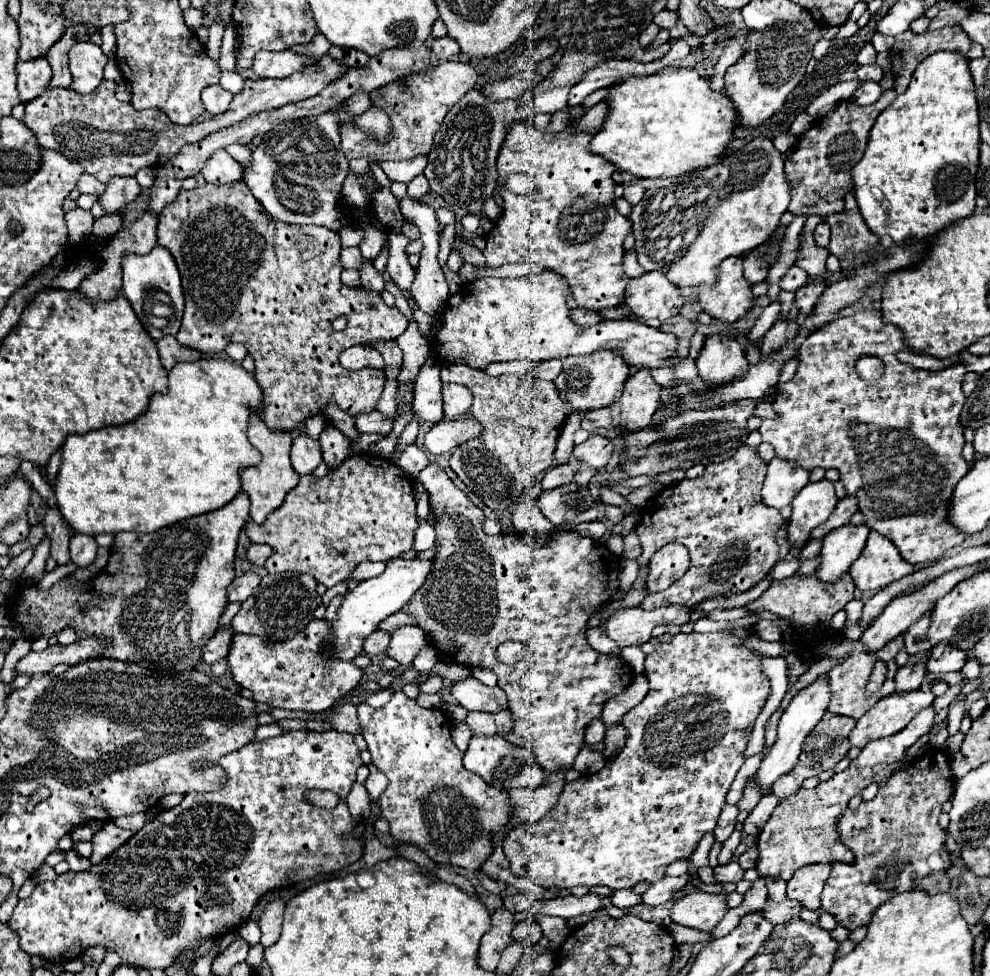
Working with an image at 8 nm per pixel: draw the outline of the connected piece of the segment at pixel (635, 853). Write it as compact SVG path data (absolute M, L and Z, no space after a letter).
M731 629L727 631L717 631L717 633L689 633L689 635L675 635L669 643L661 643L655 653L647 655L645 659L645 677L649 679L649 693L647 697L633 707L627 715L623 715L621 725L629 731L629 739L627 745L621 749L621 753L613 759L607 761L607 765L595 773L595 775L587 775L581 777L577 781L571 781L565 785L557 807L553 807L553 811L549 811L545 817L541 817L541 821L535 823L521 823L515 829L511 829L503 841L503 851L511 863L511 871L517 877L529 877L533 883L549 889L549 887L577 887L577 885L607 885L611 889L627 889L633 887L639 881L659 881L661 877L665 877L665 869L669 863L689 857L695 849L697 843L701 841L701 837L707 831L713 831L719 819L719 813L725 805L725 795L737 775L737 771L743 765L743 751L745 745L749 741L749 735L753 731L757 713L761 713L767 697L769 697L769 679L763 675L761 669L761 653L743 647L743 637L737 637L731 633Z

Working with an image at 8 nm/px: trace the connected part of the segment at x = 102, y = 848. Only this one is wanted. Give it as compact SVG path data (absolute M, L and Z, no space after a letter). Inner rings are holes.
M107 821L105 827L93 835L91 863L101 863L103 859L107 859L113 851L117 851L121 845L125 845L125 841L129 841L129 837L133 837L133 831L119 829L119 827L115 827L113 821Z

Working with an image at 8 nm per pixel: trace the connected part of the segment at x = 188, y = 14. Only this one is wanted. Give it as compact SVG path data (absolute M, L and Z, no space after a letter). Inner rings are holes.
M189 7L189 9L183 11L183 15L185 15L185 25L187 25L191 31L197 31L197 29L203 25L203 11L201 11L201 9Z

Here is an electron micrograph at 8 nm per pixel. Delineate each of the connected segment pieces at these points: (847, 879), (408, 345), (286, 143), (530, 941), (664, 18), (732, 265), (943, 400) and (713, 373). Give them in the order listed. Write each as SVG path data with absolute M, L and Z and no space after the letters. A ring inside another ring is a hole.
M943 749L925 751L921 759L881 783L873 801L863 801L857 809L847 809L839 817L839 839L855 853L855 863L831 863L831 875L823 889L823 911L833 915L837 925L849 931L869 925L873 911L903 891L925 889L933 895L949 889L949 877L929 867L929 857L945 849L945 831L937 819L955 783L945 755Z
M411 321L407 331L397 339L397 345L403 353L403 369L397 377L399 385L415 382L421 365L429 357L429 341L419 333L417 321Z
M325 113L289 121L265 133L263 143L253 151L251 167L245 169L245 185L275 221L323 225L331 231L339 231L339 193L347 169L349 161L339 145L339 121L333 113Z
M521 921L513 929L511 937L513 937L513 941L523 943L525 947L531 947L531 945L539 943L539 939L543 937L543 933L541 933L541 927L539 927L537 921Z
M661 11L661 13L655 15L653 21L663 29L671 29L671 27L675 27L679 23L679 15L673 13L673 11Z
M729 257L719 267L719 281L713 287L699 287L699 305L713 319L735 323L755 307L751 283L743 277L743 259Z
M861 309L857 311L855 315L851 317L841 317L829 325L825 325L823 329L819 329L817 333L813 333L805 345L801 347L801 355L799 355L799 367L793 375L791 381L787 383L781 383L777 387L777 397L773 401L773 409L777 413L775 419L763 419L761 423L761 437L763 441L771 443L777 451L777 457L783 457L783 459L789 459L789 461L797 461L803 469L811 471L815 467L823 467L823 469L837 469L841 473L841 481L847 489L847 495L853 495L857 497L859 501L859 511L863 513L863 521L865 525L869 525L871 529L879 531L881 535L889 537L895 547L899 549L901 557L911 563L911 565L917 565L917 563L923 563L923 561L935 561L937 557L941 559L943 555L947 555L947 551L951 551L953 547L961 545L965 541L965 533L953 529L953 525L949 525L947 521L947 513L949 513L949 497L953 495L953 489L957 485L957 481L961 477L965 477L965 473L969 471L969 465L967 461L963 459L961 451L963 451L963 445L965 445L965 439L963 439L963 427L959 425L959 413L965 405L965 395L961 391L961 383L963 383L963 377L965 377L965 365L959 363L959 365L951 365L943 371L919 371L911 365L905 365L897 359L897 353L905 349L905 343L903 343L903 333L901 329L897 329L895 325L889 325L883 321L881 317L881 311L879 309ZM863 355L873 355L873 357L879 357L883 361L883 375L877 379L877 383L869 383L865 385L863 379L859 379L859 375L855 373L855 361Z
M711 333L697 357L697 369L705 383L727 383L741 377L749 363L745 351L735 337Z

